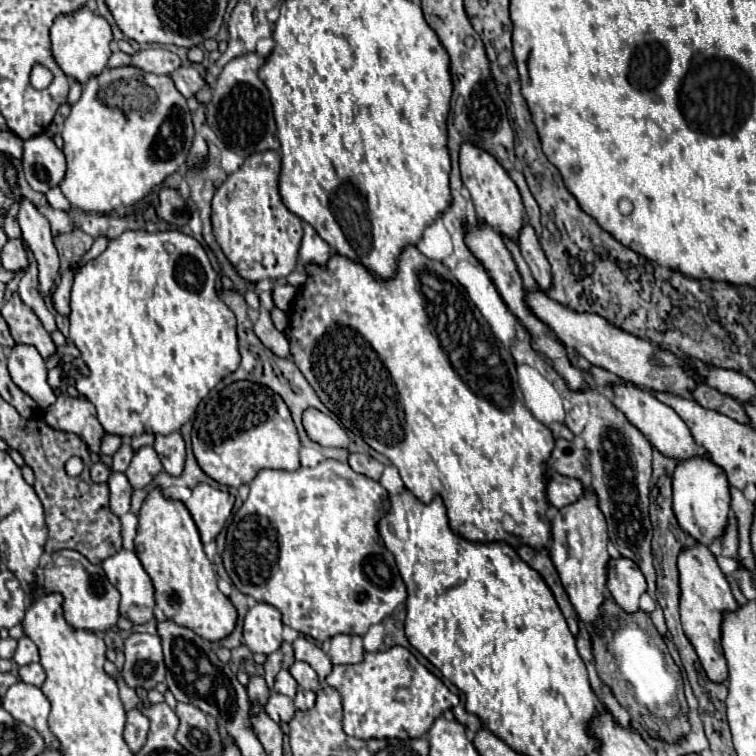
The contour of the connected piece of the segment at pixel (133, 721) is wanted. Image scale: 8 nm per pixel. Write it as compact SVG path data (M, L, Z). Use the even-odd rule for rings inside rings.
M130 710L126 712L128 722L126 722L126 730L124 730L124 738L128 748L136 754L144 744L146 744L146 736L148 736L148 718L140 716L140 712Z

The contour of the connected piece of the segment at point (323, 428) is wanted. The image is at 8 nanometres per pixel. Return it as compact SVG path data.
M306 408L304 410L302 424L304 424L304 430L306 430L308 438L312 442L318 442L320 446L346 448L348 442L350 442L348 434L340 428L340 424L336 420L332 420L330 416L322 414L316 408Z

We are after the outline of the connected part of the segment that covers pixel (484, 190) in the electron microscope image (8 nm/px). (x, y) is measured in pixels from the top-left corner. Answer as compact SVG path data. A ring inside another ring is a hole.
M462 144L460 148L460 172L462 172L462 182L468 188L476 214L488 222L496 232L502 236L510 238L512 242L518 242L520 230L526 224L526 212L520 200L520 192L516 184L512 184L512 178L504 172L488 152L480 152L480 148L472 148L472 144Z

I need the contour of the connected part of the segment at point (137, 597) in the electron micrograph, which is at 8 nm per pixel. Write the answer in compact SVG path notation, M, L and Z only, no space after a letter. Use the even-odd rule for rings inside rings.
M120 550L102 562L108 580L120 592L120 614L134 626L154 620L154 588L144 572L138 556L130 550Z

